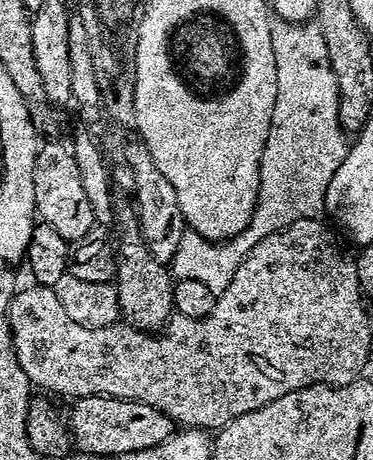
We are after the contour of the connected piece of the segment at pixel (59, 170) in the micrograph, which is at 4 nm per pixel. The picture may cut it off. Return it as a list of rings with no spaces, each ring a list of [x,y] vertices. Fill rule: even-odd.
[[[43,142],[39,146],[34,170],[34,188],[36,189],[34,205],[41,222],[52,225],[60,233],[60,237],[73,241],[84,237],[88,229],[96,226],[92,204],[88,201],[87,191],[81,181],[76,157],[66,143],[64,145]]]

